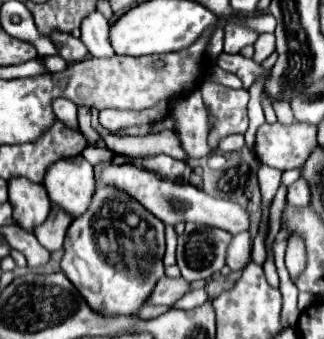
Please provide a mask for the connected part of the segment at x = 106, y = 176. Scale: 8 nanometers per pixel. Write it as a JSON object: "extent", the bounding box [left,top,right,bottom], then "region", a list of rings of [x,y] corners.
{"extent":[100,163,250,235],"region":[[[132,163],[124,165],[110,165],[102,171],[100,175],[100,185],[102,183],[114,183],[116,187],[128,191],[132,197],[136,197],[138,203],[142,203],[148,211],[152,211],[158,219],[162,219],[168,225],[176,225],[178,221],[194,221],[194,223],[204,223],[210,227],[220,227],[232,235],[248,231],[250,229],[250,217],[248,211],[244,211],[238,203],[232,203],[228,199],[216,199],[202,189],[196,189],[192,185],[182,185],[174,183],[168,179],[160,179],[158,175],[136,167]]]}

